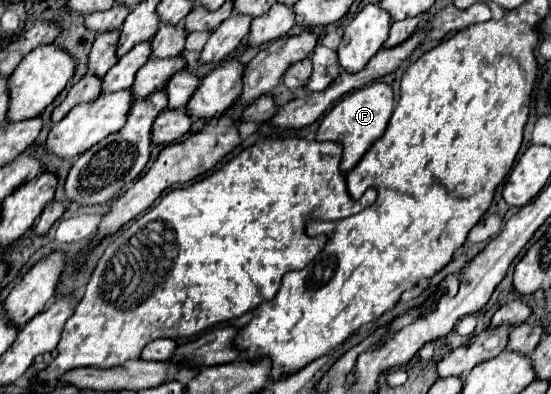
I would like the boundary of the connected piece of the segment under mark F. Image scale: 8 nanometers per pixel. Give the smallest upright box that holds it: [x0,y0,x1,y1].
[316,84,394,172]

